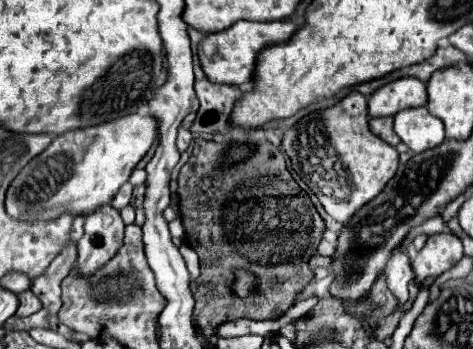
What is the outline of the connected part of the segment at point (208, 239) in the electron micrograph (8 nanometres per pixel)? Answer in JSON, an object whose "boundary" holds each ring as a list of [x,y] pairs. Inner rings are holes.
{"boundary":[[[260,138],[254,142],[254,154],[240,164],[226,164],[224,152],[228,144],[216,144],[206,140],[196,140],[190,160],[182,166],[178,176],[178,198],[180,198],[180,216],[186,228],[186,242],[196,250],[200,258],[200,276],[190,284],[196,308],[194,308],[194,326],[196,328],[218,328],[222,316],[208,312],[246,312],[246,318],[268,320],[278,312],[294,304],[296,294],[314,278],[314,272],[308,266],[308,260],[314,256],[316,246],[322,240],[324,220],[316,212],[310,196],[306,196],[300,186],[294,182],[286,168],[286,158],[280,148],[272,146],[268,140]],[[248,268],[258,276],[258,296],[250,300],[240,300],[230,294],[232,270]]]}

